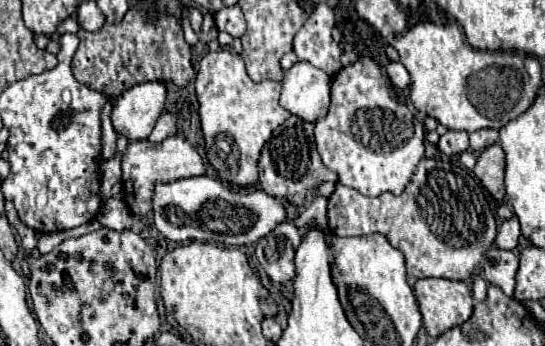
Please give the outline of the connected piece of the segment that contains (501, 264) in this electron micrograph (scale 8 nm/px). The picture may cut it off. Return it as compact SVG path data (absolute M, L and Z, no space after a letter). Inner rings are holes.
M489 249L483 259L483 277L505 291L505 295L513 295L515 289L515 273L519 267L519 257L515 251L505 249Z

